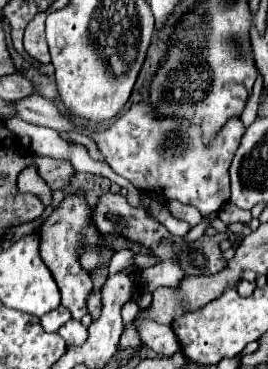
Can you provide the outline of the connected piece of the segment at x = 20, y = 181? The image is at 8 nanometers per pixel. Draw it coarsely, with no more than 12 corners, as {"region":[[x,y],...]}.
{"region":[[28,167],[17,178],[22,193],[34,193],[50,207],[52,191],[38,175]]}

